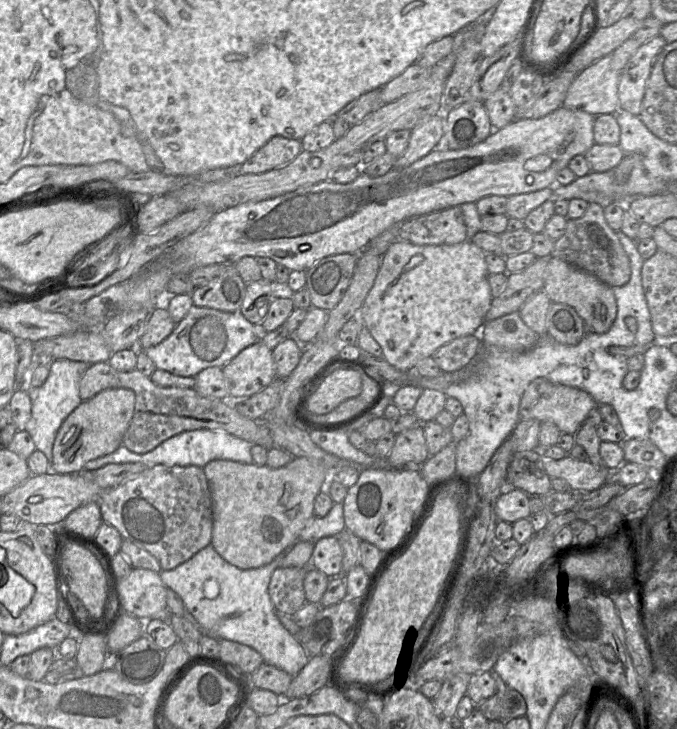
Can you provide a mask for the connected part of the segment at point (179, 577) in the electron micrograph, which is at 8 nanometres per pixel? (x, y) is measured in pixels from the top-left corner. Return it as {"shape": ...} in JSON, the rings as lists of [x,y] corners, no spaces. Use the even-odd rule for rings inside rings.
{"shape":[[[209,544],[174,569],[161,570],[159,576],[167,588],[181,597],[187,611],[204,632],[216,639],[245,644],[258,651],[265,663],[295,676],[310,658],[300,641],[280,622],[268,592],[272,573],[280,567],[286,552],[283,551],[264,566],[240,569],[227,562]]]}

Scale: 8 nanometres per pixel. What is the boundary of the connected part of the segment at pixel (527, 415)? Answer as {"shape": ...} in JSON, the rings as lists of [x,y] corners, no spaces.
{"shape":[[[537,378],[527,386],[522,395],[519,415],[521,420],[538,419],[541,422],[553,422],[563,434],[575,435],[589,412],[596,407],[599,408],[603,421],[623,429],[612,406],[608,404],[598,405],[587,392],[581,389],[553,383],[544,378]]]}

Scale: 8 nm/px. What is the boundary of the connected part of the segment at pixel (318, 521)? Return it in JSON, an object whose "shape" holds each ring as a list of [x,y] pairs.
{"shape":[[[334,503],[324,517],[313,516],[301,530],[299,540],[316,542],[327,536],[337,536],[345,530],[343,503]]]}

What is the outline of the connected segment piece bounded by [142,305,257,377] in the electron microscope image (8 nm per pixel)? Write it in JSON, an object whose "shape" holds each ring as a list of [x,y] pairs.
{"shape":[[[193,305],[165,340],[142,351],[153,361],[157,369],[177,376],[195,377],[204,369],[222,368],[243,349],[256,342],[254,325],[247,321],[240,311],[223,312]]]}

